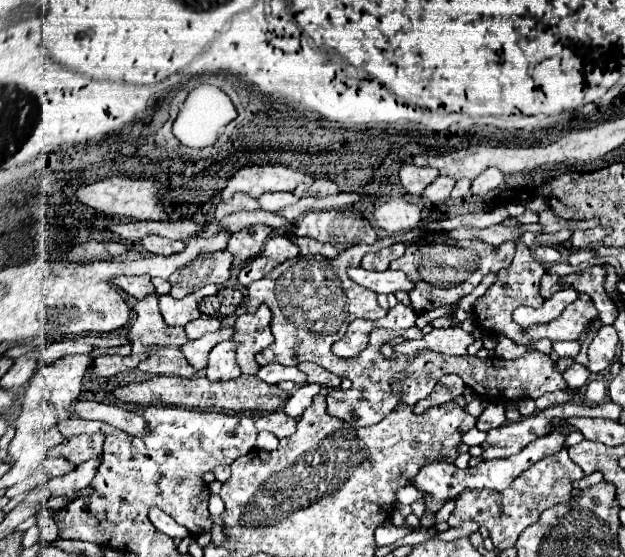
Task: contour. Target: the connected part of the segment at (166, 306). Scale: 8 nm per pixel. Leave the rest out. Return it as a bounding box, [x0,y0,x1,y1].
[160,284,219,326]

